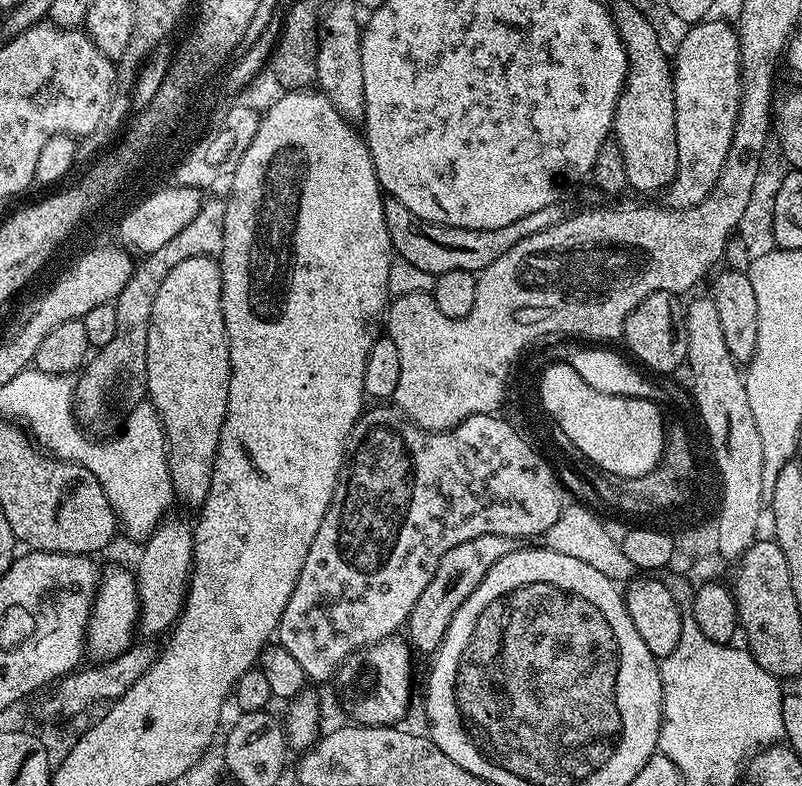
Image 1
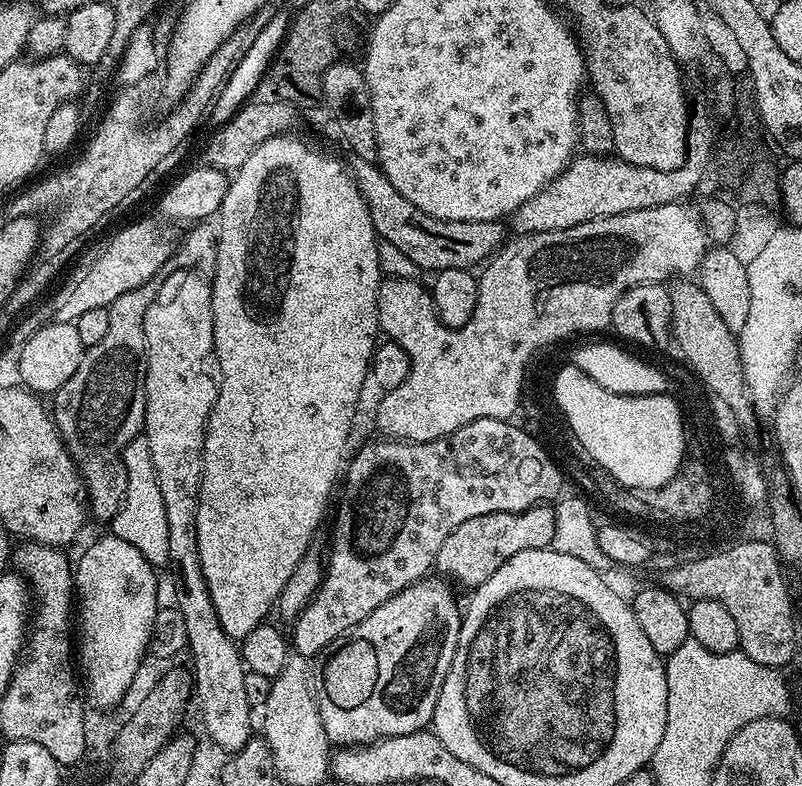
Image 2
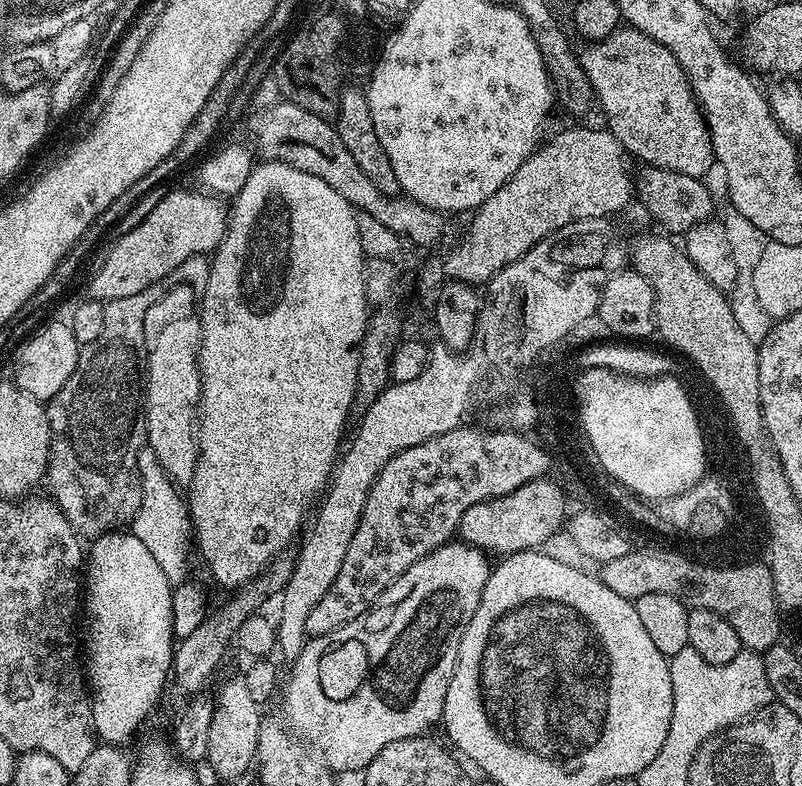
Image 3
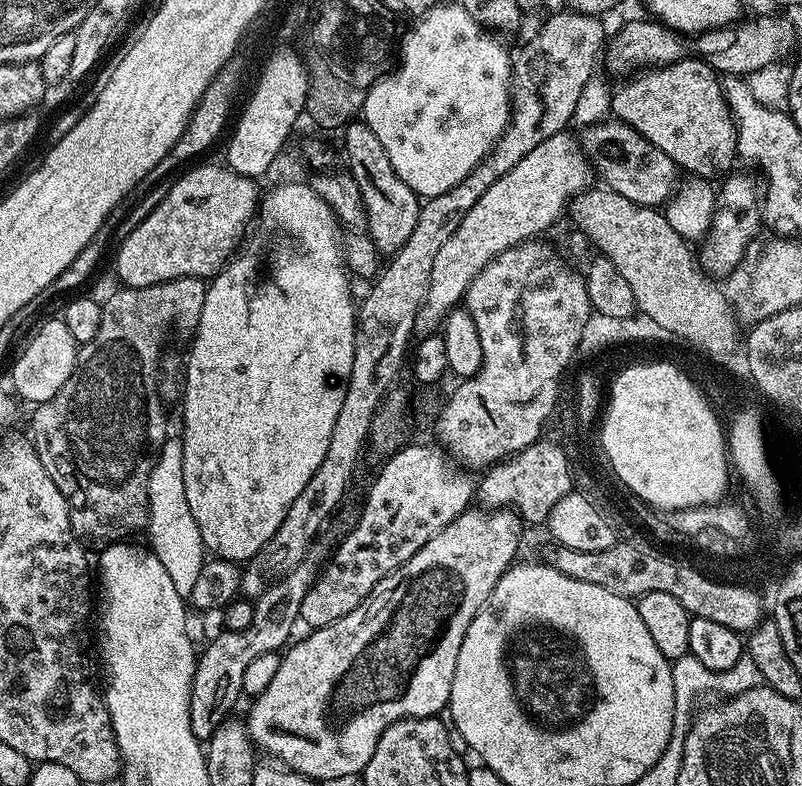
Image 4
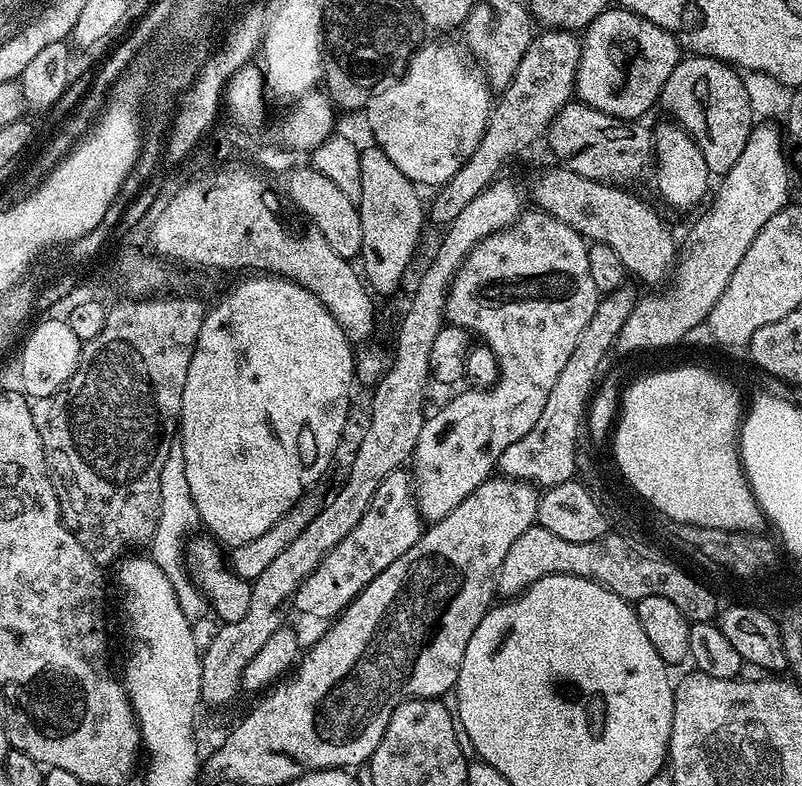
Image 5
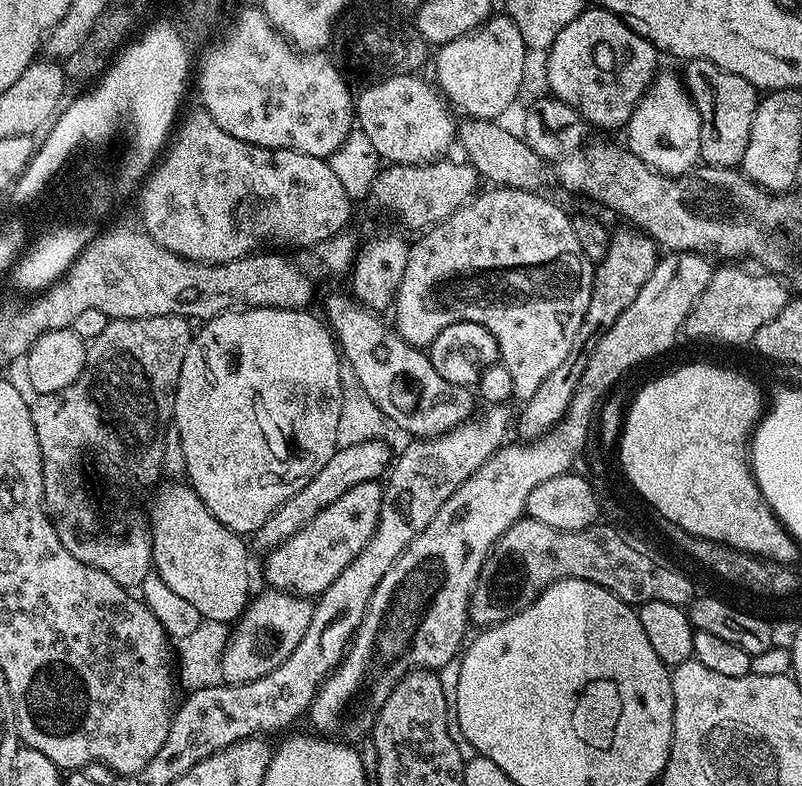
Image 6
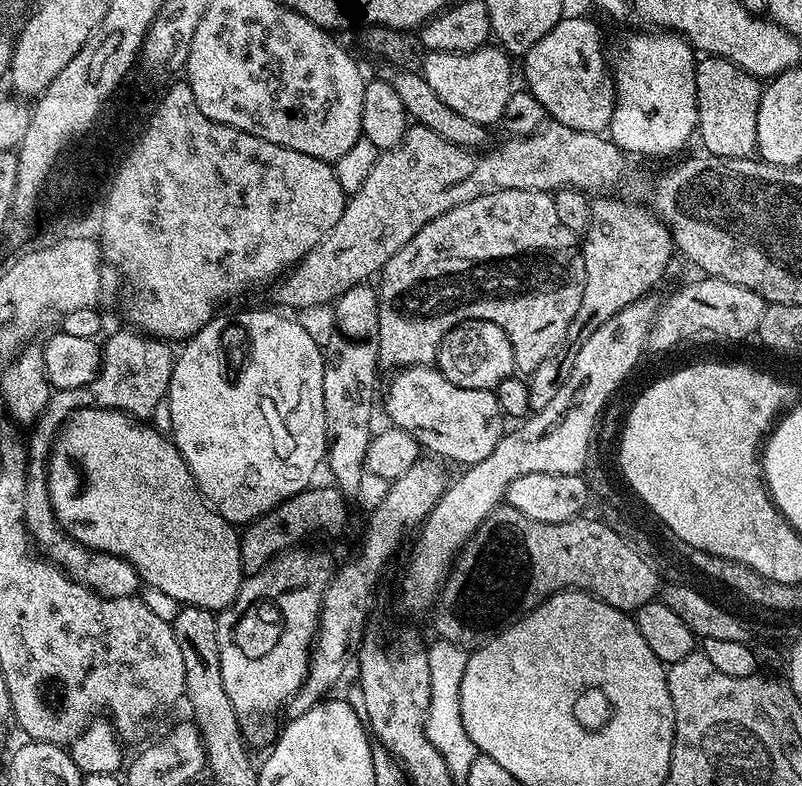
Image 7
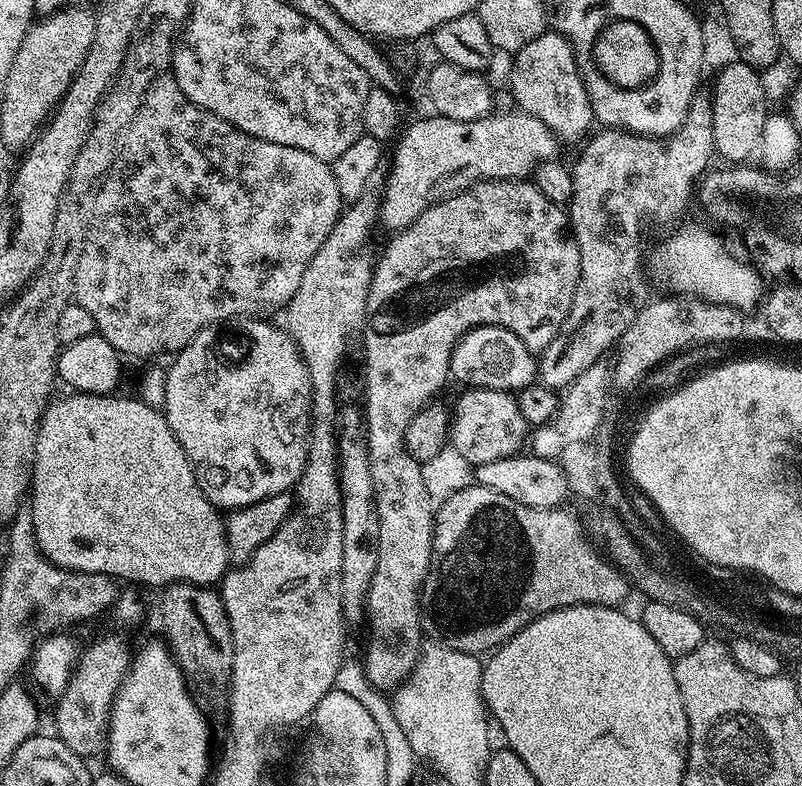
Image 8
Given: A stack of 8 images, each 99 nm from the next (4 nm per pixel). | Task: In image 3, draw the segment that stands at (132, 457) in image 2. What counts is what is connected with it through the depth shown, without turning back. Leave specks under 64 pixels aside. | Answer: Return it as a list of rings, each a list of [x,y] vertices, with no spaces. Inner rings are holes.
[[[145,446],[143,450],[140,452],[140,456],[136,460],[136,468],[138,469],[138,473],[140,472],[140,484],[138,484],[138,491],[142,494],[142,506],[138,510],[138,514],[132,519],[130,525],[130,531],[133,532],[138,538],[138,542],[144,543],[146,545],[146,550],[150,550],[150,555],[154,557],[154,562],[158,562],[158,567],[162,569],[162,574],[166,574],[166,578],[168,581],[175,585],[185,583],[185,580],[189,577],[188,574],[188,544],[190,548],[190,541],[193,539],[194,533],[192,531],[192,524],[190,521],[190,517],[188,515],[188,507],[186,505],[185,497],[182,495],[181,489],[177,487],[177,485],[172,483],[172,479],[166,475],[166,473],[162,470],[162,466],[158,462],[158,458],[154,453],[152,453],[152,449]]]

